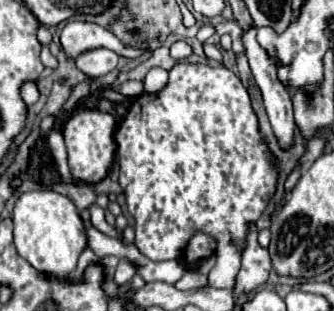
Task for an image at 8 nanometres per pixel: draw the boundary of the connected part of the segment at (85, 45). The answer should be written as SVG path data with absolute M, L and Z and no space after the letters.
M73 21L65 25L65 29L61 31L61 45L67 59L77 59L79 55L99 49L99 47L111 49L118 55L130 59L148 51L123 46L123 43L105 27L95 25L95 23L83 23L83 21Z

